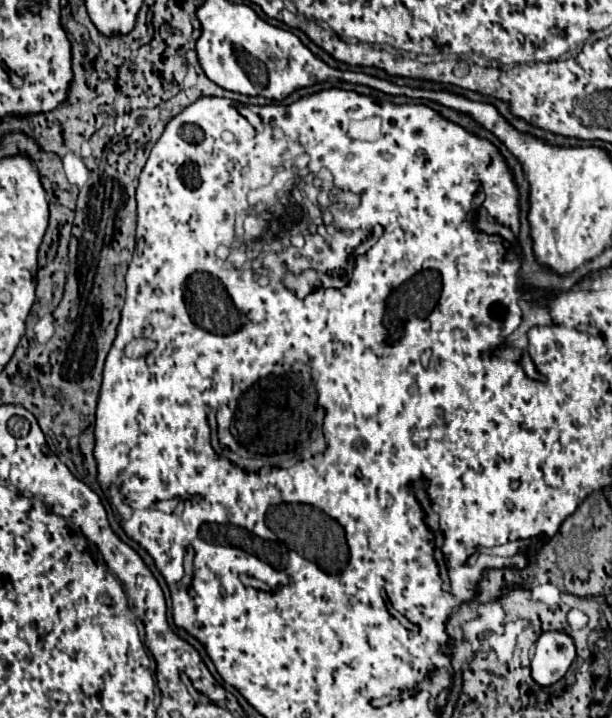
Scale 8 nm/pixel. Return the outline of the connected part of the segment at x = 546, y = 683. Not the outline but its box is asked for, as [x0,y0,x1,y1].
[532,631,576,687]

